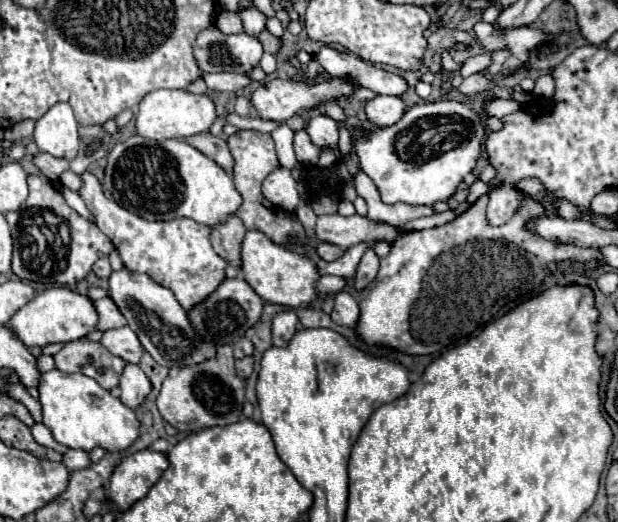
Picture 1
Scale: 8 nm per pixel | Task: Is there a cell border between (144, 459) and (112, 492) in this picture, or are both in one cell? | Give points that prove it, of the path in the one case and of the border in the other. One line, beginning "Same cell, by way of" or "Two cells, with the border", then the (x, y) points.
Same cell, by way of (136, 467)

